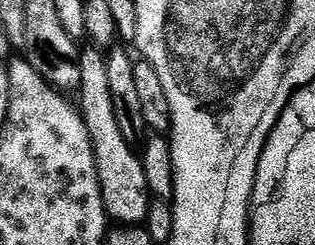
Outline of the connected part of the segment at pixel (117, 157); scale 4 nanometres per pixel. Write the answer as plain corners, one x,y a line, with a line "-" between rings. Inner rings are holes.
87,48
83,55
78,55
80,80
77,91
78,109
83,115
83,123
89,134
93,156
97,170
97,180
103,197
103,208
108,219
119,226
139,226
147,221
147,207
149,205
149,193
145,182
145,175
142,171
142,160
138,153
131,151
129,140
121,136
121,130
117,128
117,116
113,113
113,98
109,96
109,72
107,62
101,57
100,51
94,48

